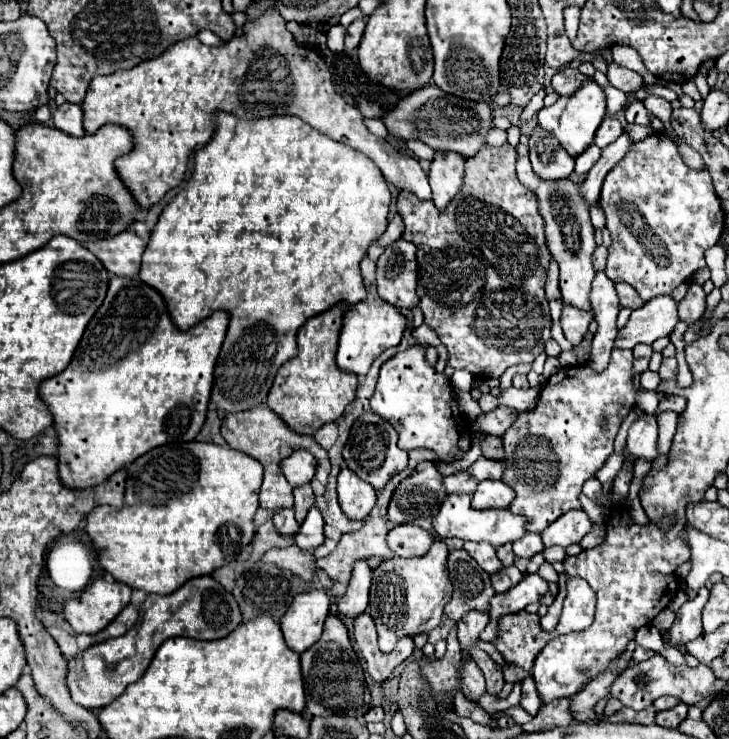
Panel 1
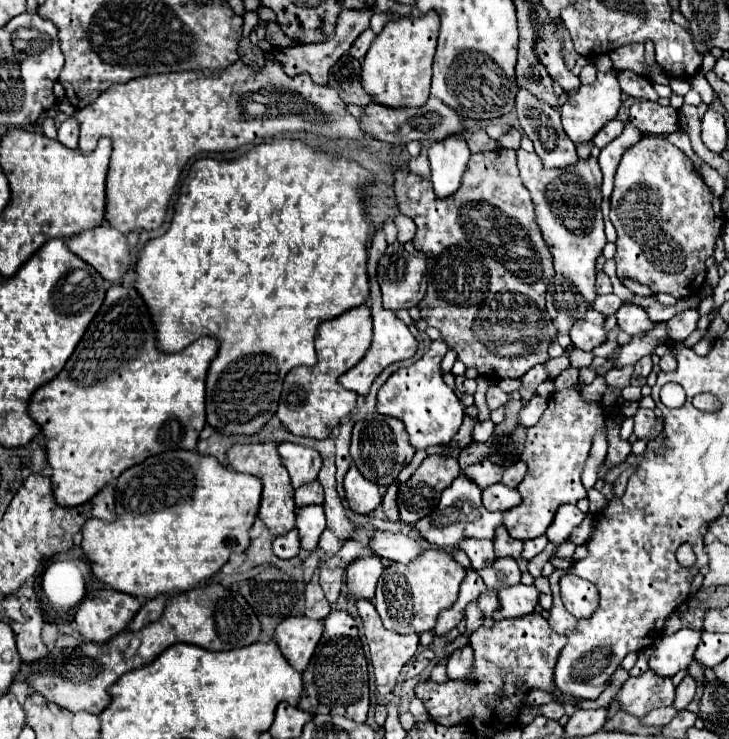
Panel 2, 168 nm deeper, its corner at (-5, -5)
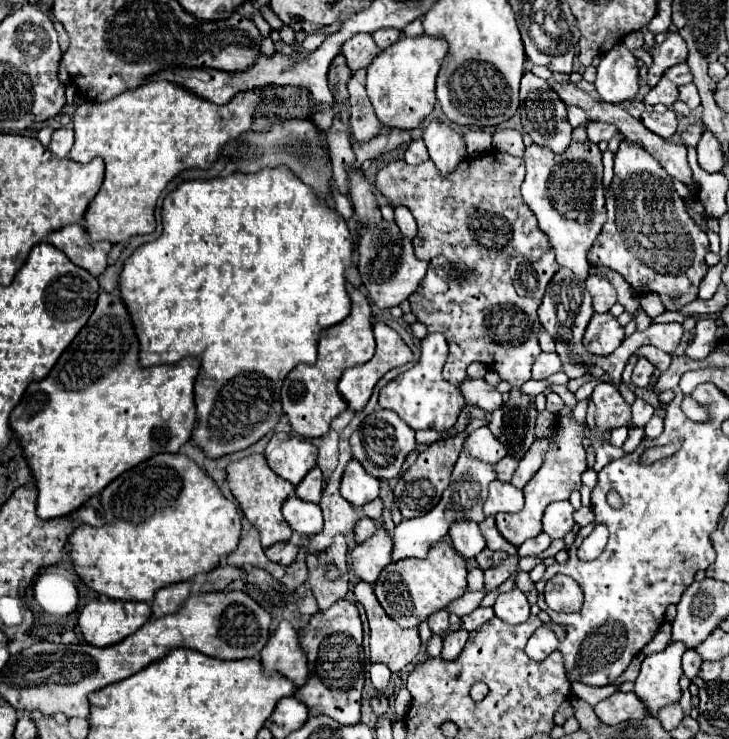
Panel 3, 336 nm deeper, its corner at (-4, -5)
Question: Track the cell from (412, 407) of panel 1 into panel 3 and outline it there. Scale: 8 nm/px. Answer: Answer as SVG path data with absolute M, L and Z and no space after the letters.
M442 333L426 335L420 343L420 361L390 381L380 391L380 407L396 411L414 431L418 429L434 429L434 431L448 431L458 419L458 413L464 407L464 399L458 395L456 387L442 377L442 367L448 357L448 343Z

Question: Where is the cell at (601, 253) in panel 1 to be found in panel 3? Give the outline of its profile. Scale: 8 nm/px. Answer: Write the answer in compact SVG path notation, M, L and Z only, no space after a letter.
M588 277L586 279L586 289L592 295L592 305L596 313L608 313L610 307L618 301L616 299L616 289L602 277Z

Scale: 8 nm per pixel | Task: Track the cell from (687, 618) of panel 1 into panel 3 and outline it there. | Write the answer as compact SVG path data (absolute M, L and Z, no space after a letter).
M674 643L660 653L648 655L642 661L640 675L634 683L634 693L642 699L648 715L658 715L658 711L670 703L678 703L682 697L682 689L678 679L682 675L682 643Z

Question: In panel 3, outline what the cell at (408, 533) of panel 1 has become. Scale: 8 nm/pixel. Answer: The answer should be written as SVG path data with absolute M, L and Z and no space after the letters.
M368 517L358 519L358 523L354 525L354 539L356 539L356 543L366 541L374 531L376 531L376 525L374 525L372 519L368 519Z

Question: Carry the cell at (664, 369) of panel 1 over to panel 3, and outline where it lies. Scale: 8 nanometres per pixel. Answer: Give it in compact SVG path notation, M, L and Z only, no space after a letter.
M645 345L637 349L636 352L630 357L628 360L626 367L622 373L622 379L627 384L629 389L634 392L635 385L631 382L631 374L635 364L637 363L640 357L644 357L644 359L648 359L654 367L658 367L660 371L666 371L668 367L670 367L670 361L672 361L672 357L668 355L668 353L664 353L664 351L660 351L658 347L652 347L652 345Z

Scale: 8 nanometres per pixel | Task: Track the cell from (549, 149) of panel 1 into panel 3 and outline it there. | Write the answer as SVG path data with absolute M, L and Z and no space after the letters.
M530 71L524 73L522 85L520 85L520 109L518 111L520 111L520 117L522 117L522 127L534 139L534 143L548 147L554 153L562 153L568 147L572 127L566 119L566 105L562 103L558 93L552 91L548 81L536 77Z

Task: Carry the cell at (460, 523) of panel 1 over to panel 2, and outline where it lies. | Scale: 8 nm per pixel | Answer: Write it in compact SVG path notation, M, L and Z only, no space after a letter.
M459 475L451 487L447 487L441 495L439 507L429 513L425 519L417 521L419 535L425 537L429 543L439 545L443 549L451 549L459 545L459 541L475 537L475 539L493 539L495 531L503 525L503 513L487 513L481 505L481 489L467 477Z

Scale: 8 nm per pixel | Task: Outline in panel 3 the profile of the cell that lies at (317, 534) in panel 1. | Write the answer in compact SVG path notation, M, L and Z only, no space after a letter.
M296 495L288 497L288 503L282 505L282 515L288 525L300 535L316 535L322 531L322 511L318 505L298 499Z

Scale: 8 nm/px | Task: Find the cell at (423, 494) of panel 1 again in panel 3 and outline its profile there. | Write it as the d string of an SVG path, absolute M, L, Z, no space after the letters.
M487 414L481 419L472 419L465 431L460 433L460 435L450 437L446 441L436 441L426 451L418 453L416 461L404 471L404 475L398 479L398 485L394 487L394 499L398 501L402 517L406 517L406 519L418 517L418 515L426 513L430 507L438 505L438 499L442 497L444 489L450 483L450 473L452 473L452 467L454 467L454 463L458 459L458 453L462 449L466 435L480 427L488 426L490 421L491 414Z

